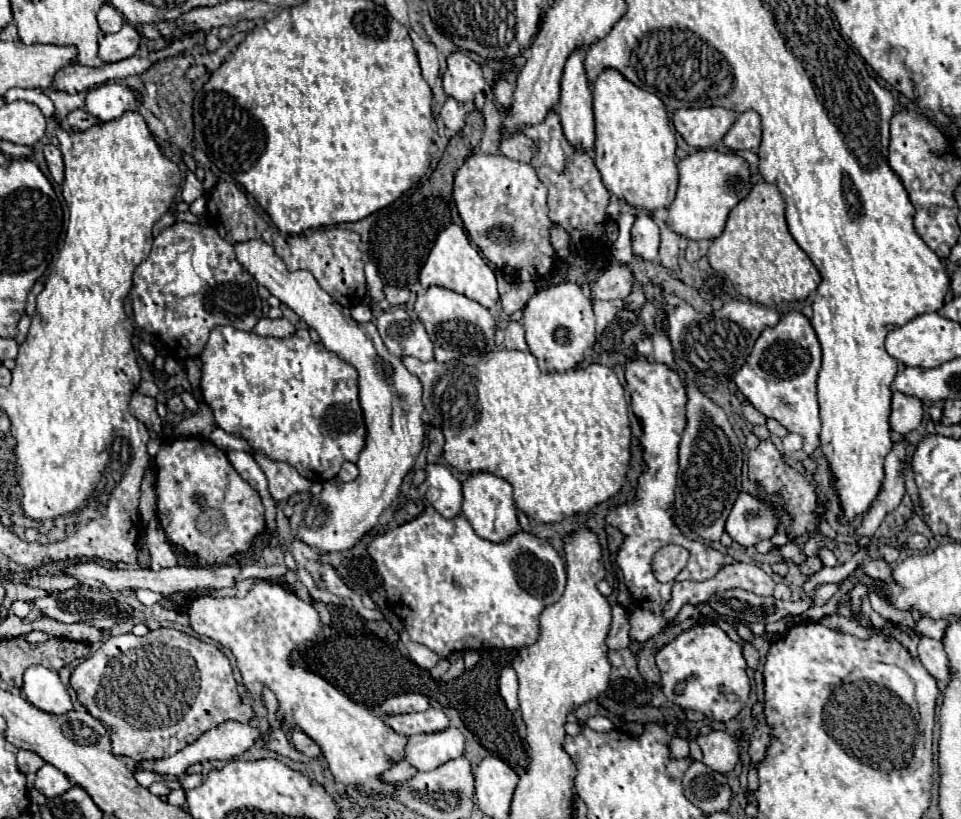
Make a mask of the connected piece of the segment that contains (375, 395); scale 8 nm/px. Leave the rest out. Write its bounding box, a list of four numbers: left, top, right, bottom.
[235,240,425,552]

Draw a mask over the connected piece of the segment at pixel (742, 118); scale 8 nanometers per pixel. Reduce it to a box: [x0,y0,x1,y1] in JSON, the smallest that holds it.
[723,110,761,152]

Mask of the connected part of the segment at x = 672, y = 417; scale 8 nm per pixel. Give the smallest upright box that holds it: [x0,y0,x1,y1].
[606,358,735,612]

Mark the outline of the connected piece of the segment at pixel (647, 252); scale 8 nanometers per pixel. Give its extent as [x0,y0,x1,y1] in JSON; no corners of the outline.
[633,214,659,260]

